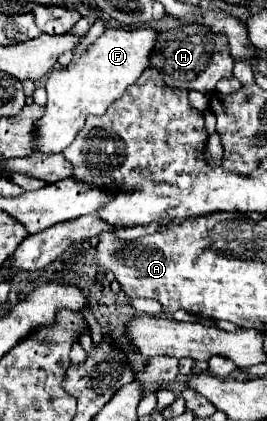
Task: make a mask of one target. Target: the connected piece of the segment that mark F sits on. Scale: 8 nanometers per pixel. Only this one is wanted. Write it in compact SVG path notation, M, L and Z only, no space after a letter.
M105 30L83 54L75 54L69 66L55 68L47 78L49 100L45 104L45 114L33 124L35 154L59 154L67 144L73 142L75 134L81 130L87 114L105 114L111 102L123 96L125 88L131 86L139 72L149 66L149 52L157 32L145 30Z

